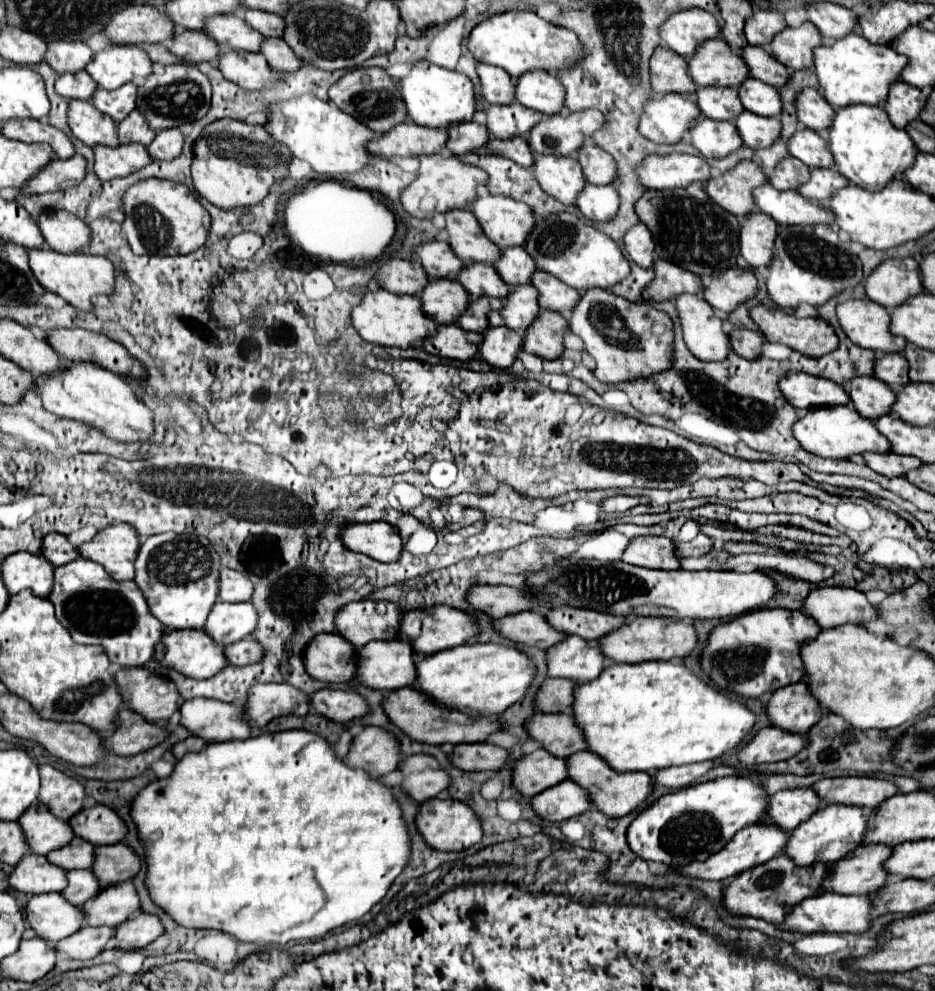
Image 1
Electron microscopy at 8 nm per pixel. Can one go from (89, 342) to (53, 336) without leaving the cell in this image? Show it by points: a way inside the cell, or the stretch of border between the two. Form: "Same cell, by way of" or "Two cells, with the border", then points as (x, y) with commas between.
Same cell, by way of (84, 347)

